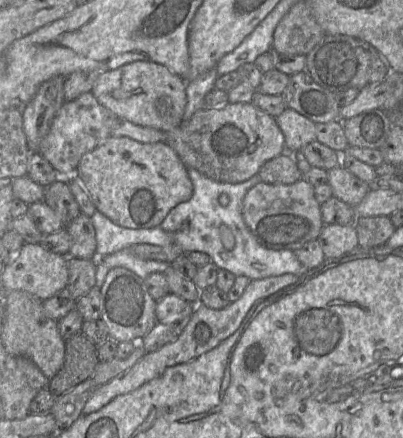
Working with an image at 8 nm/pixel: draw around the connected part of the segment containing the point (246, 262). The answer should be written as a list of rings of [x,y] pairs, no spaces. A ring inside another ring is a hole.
[[[187,168],[187,171],[193,184],[193,195],[190,200],[174,207],[159,227],[125,228],[96,211],[91,216],[91,221],[95,228],[97,258],[103,258],[137,244],[177,245],[184,254],[206,253],[211,257],[212,263],[220,269],[225,269],[236,277],[246,276],[251,281],[283,274],[293,274],[299,277],[303,273],[304,267],[293,251],[265,249],[257,242],[244,222],[243,200],[253,186],[262,182],[258,175],[242,183],[222,183],[206,177],[196,169]],[[222,194],[229,197],[229,203],[226,206],[222,206],[218,201]],[[184,220],[188,221],[188,229],[182,230]]]

